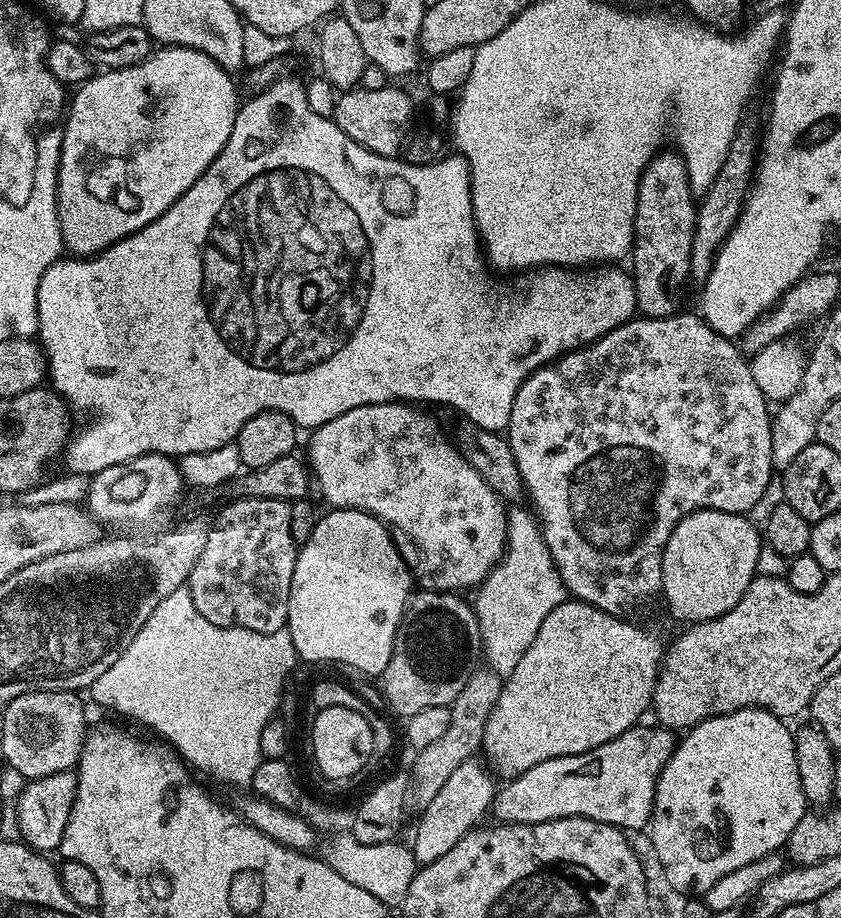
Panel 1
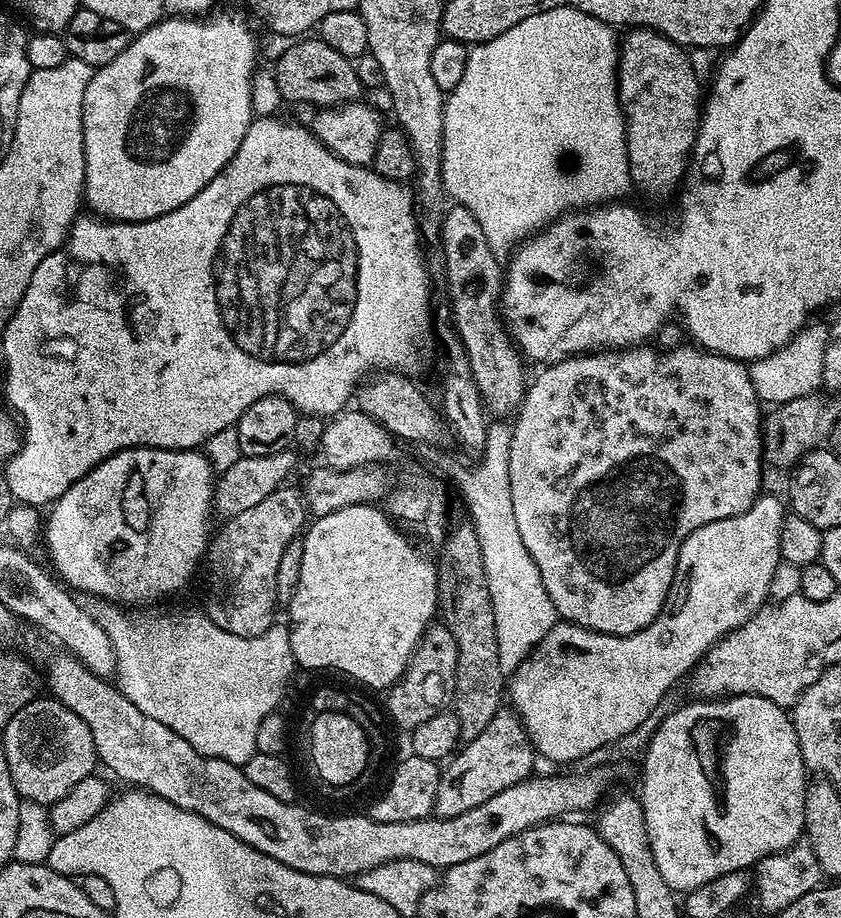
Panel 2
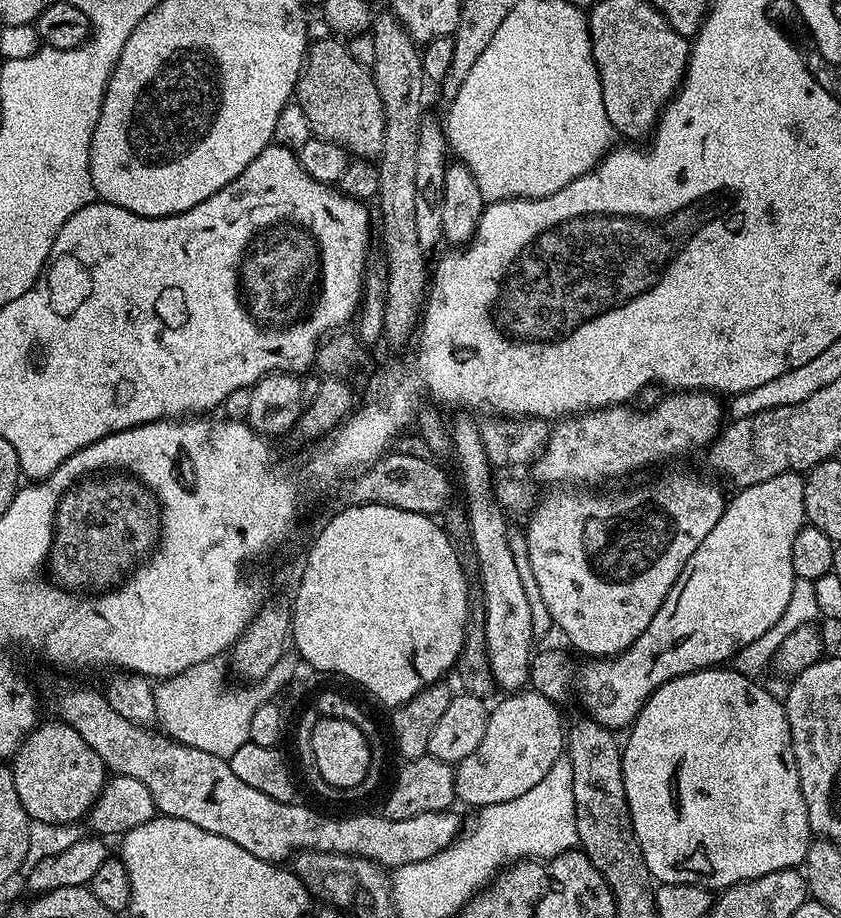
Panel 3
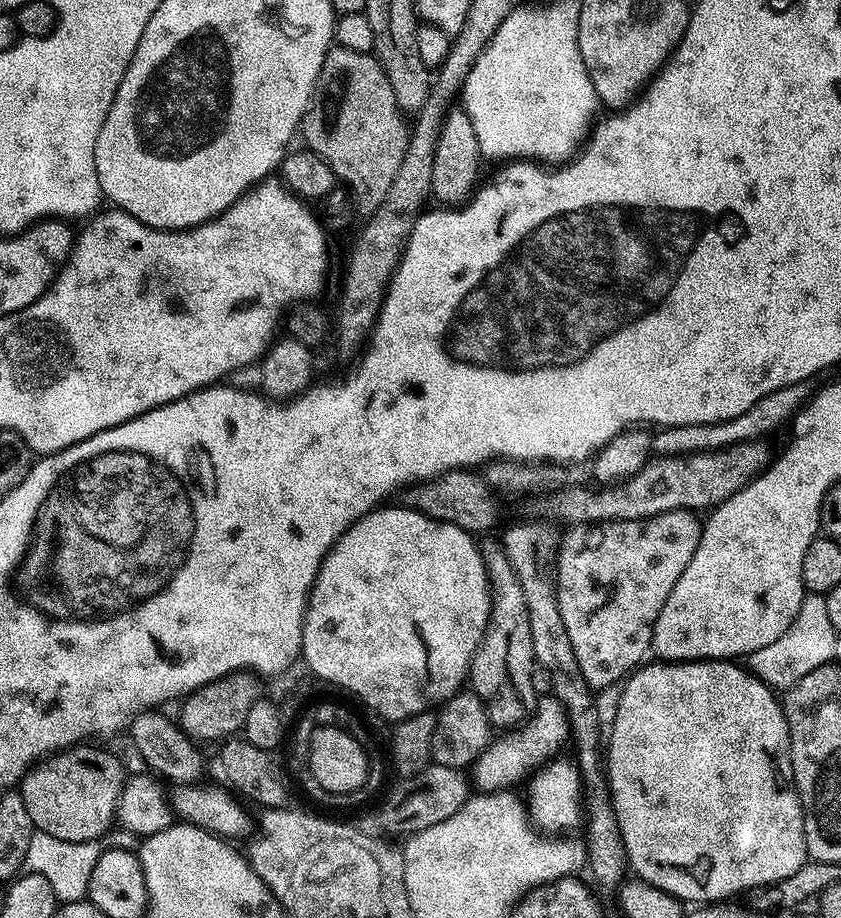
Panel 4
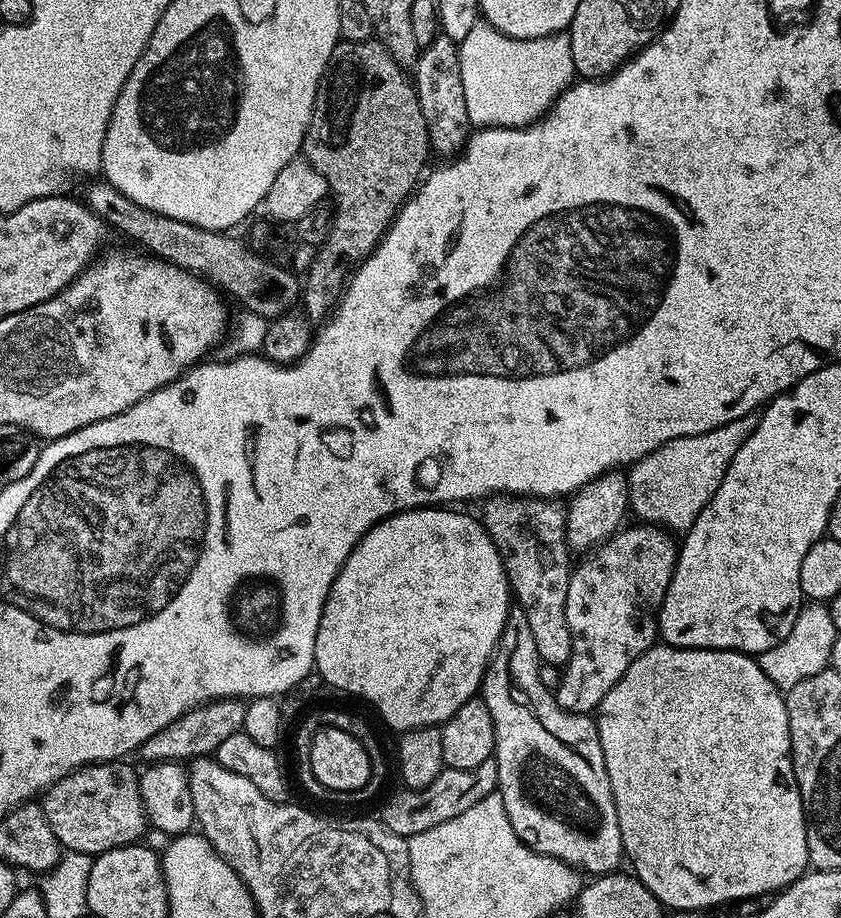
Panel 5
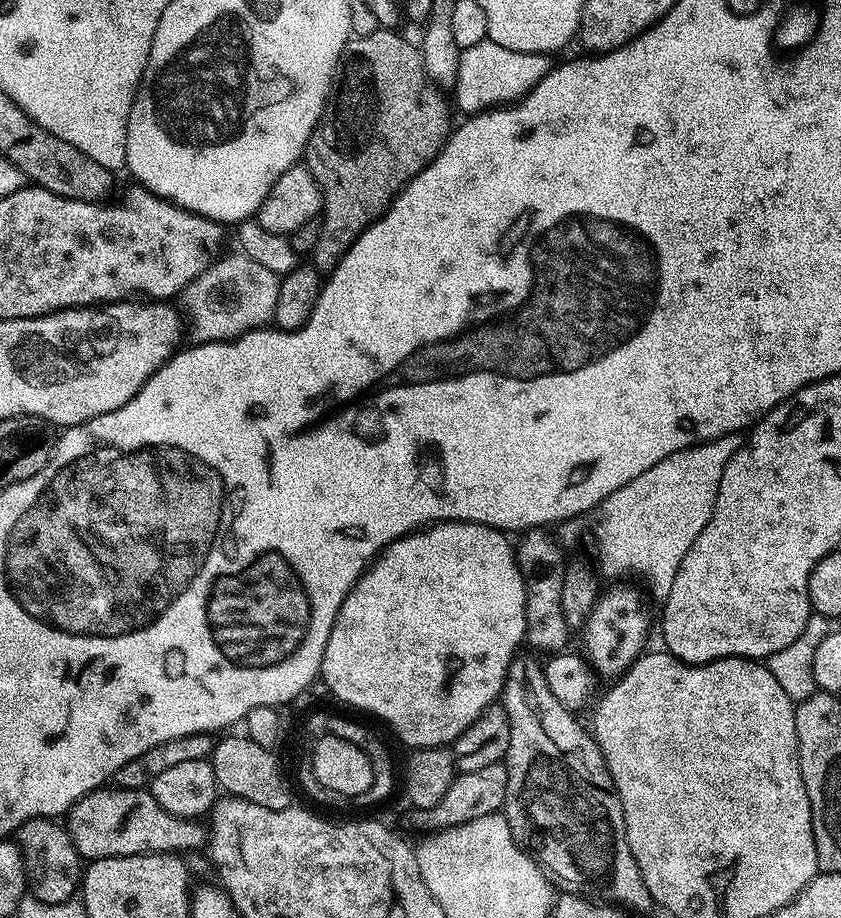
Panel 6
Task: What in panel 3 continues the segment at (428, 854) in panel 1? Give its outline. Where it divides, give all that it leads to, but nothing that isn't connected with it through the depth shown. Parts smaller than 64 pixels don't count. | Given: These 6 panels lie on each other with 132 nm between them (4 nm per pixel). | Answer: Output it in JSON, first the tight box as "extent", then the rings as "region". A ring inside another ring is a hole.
{"extent":[455,688,566,808],"region":[[[532,688],[503,698],[491,707],[478,748],[455,767],[456,797],[473,808],[497,805],[526,794],[561,759],[566,746],[566,732],[555,701]]]}

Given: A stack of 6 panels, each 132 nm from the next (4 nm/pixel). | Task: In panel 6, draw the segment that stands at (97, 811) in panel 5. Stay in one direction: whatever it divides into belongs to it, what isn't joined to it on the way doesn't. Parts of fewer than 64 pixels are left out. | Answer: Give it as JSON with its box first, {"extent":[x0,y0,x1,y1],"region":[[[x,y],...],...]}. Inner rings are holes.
{"extent":[66,788,206,862],"region":[[[97,788],[66,814],[70,838],[80,857],[88,862],[115,856],[143,856],[149,852],[192,852],[206,844],[206,828],[200,824],[203,823],[199,819],[187,820],[162,810],[151,791],[142,788]]]}

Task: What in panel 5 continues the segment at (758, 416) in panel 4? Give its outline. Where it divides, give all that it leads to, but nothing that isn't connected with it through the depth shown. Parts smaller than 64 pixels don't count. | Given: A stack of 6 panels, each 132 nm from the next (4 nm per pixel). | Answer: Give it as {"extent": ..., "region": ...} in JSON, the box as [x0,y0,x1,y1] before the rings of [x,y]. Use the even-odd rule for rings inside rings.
{"extent":[627,415,756,530],"region":[[[755,415],[743,416],[706,434],[674,438],[631,465],[627,473],[631,515],[648,526],[687,530],[712,501],[738,450],[756,429]]]}

